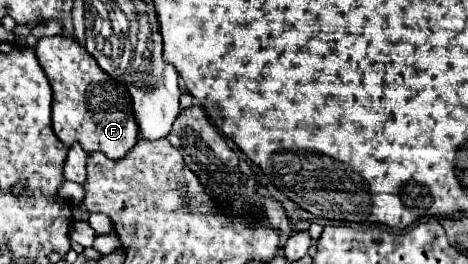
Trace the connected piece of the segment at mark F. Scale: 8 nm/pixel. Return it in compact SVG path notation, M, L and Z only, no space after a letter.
M43 37L35 45L35 55L53 89L53 131L69 147L75 141L91 151L101 151L111 159L121 159L139 137L131 95L123 83L107 77L83 45L71 37Z

